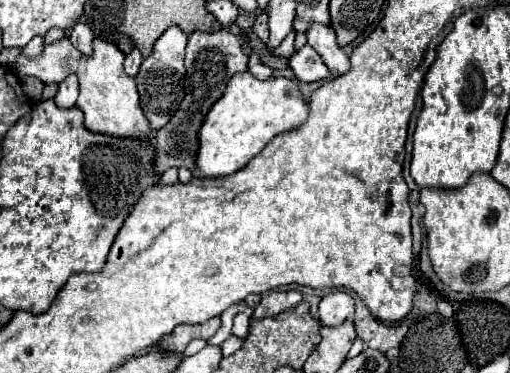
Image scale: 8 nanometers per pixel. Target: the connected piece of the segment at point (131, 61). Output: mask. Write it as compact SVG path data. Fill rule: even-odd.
M133 49L133 51L125 57L125 73L127 73L127 75L131 75L131 77L135 77L135 75L137 75L137 71L139 71L141 61L143 61L143 57L141 57L139 49Z

